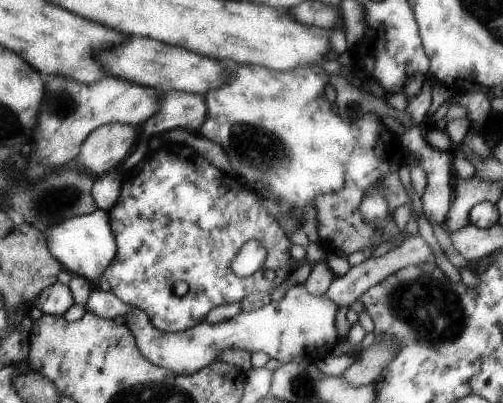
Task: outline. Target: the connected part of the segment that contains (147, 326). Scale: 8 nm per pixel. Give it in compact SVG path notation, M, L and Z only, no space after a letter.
M304 284L292 285L279 301L270 301L259 309L243 310L233 319L223 323L210 324L206 319L185 332L164 332L150 320L146 311L121 301L112 291L105 292L97 285L84 306L99 317L113 320L117 315L127 317L126 324L134 333L138 348L143 355L155 365L169 368L173 373L191 375L209 365L224 351L245 350L250 354L263 351L270 358L282 364L301 357L309 363L316 363L331 353L341 340L336 330L338 305L330 298L315 296Z

